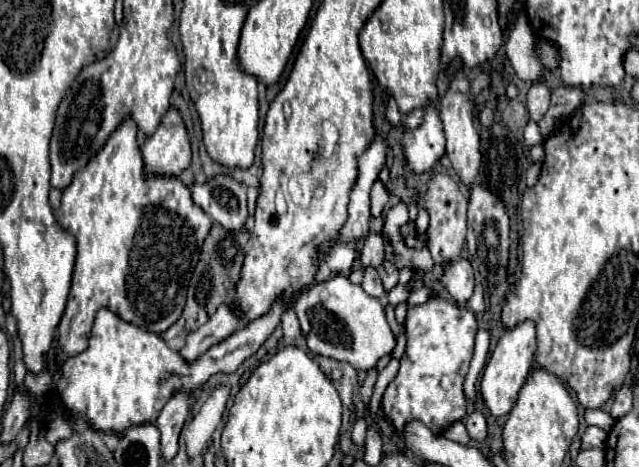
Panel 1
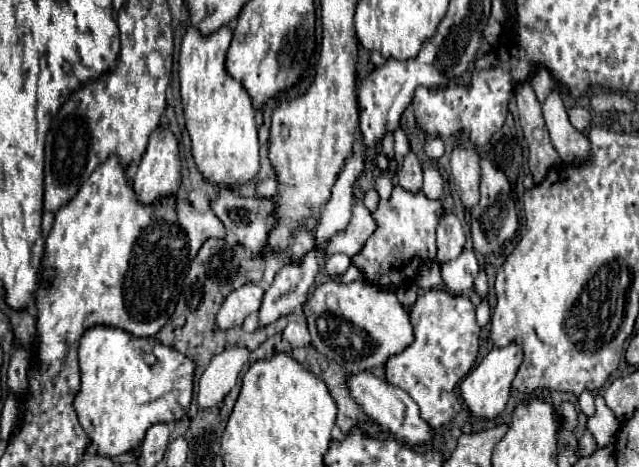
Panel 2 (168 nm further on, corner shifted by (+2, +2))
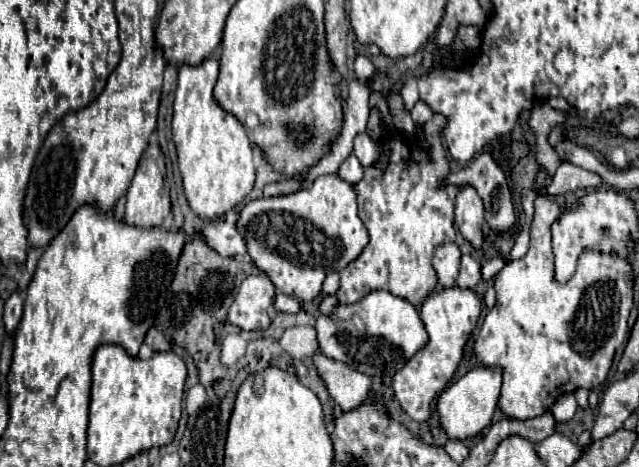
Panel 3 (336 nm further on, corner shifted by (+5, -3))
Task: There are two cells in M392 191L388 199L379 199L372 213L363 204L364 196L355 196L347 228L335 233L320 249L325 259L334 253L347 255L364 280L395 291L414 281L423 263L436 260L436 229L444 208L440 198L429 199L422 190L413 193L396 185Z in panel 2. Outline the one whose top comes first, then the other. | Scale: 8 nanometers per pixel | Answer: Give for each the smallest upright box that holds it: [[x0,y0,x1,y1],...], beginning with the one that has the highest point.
[[350,185,444,291],[320,196,376,259]]

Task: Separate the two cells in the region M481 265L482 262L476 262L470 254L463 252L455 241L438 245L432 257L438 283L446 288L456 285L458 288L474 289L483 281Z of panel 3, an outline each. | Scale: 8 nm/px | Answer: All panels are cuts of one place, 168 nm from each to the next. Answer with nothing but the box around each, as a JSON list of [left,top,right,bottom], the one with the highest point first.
[[432,242,463,288],[455,251,483,289]]

